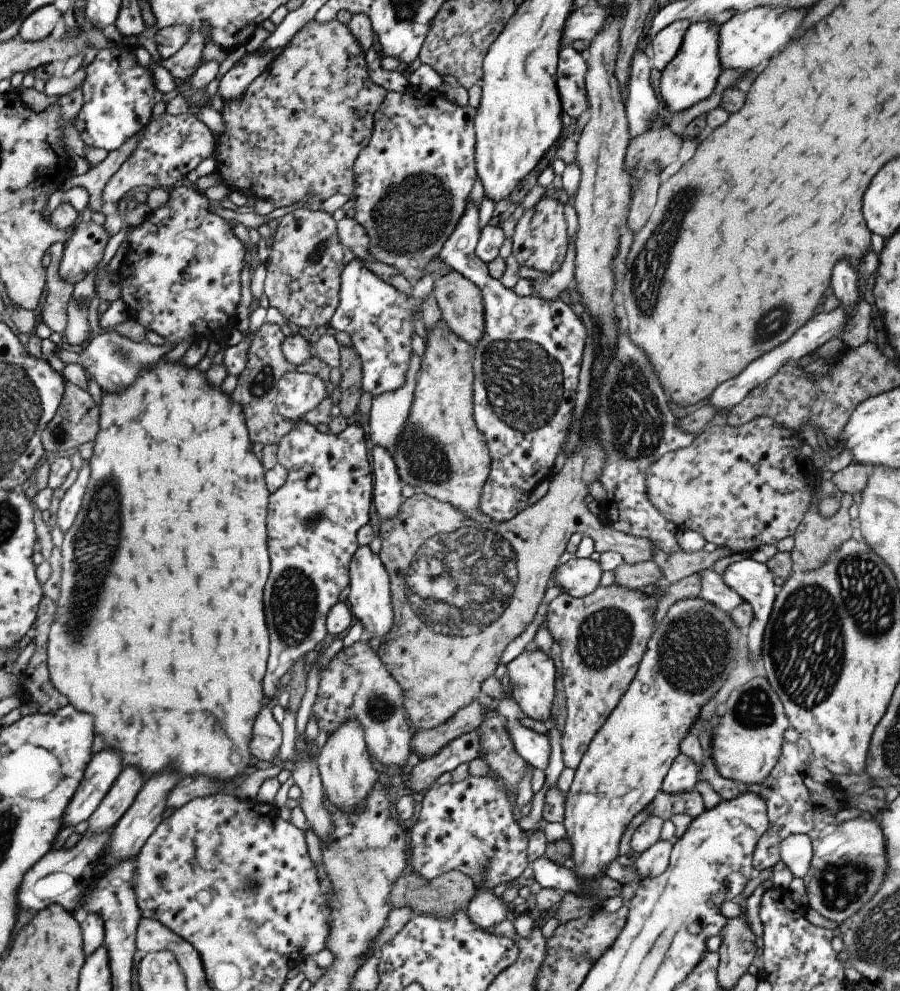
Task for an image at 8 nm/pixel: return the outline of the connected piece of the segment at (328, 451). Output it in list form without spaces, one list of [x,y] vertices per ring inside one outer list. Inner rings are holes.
[[[291,371],[283,374],[280,379],[276,381],[275,406],[277,413],[294,424],[287,434],[276,444],[276,458],[277,462],[286,470],[285,482],[269,496],[269,504],[267,504],[267,538],[269,538],[269,560],[271,560],[271,570],[269,570],[269,578],[263,590],[263,612],[265,612],[265,624],[267,624],[267,632],[269,632],[269,658],[267,658],[267,672],[263,676],[263,692],[265,697],[274,699],[279,692],[279,678],[292,668],[292,664],[301,656],[310,657],[319,646],[328,640],[326,628],[324,627],[326,614],[329,609],[339,600],[339,594],[345,586],[350,584],[348,576],[348,564],[358,547],[355,540],[355,533],[363,524],[369,520],[369,504],[372,502],[373,479],[371,474],[371,467],[367,461],[367,446],[365,445],[365,436],[361,426],[357,424],[347,425],[346,428],[338,434],[323,434],[315,429],[315,425],[307,421],[300,421],[299,419],[306,415],[311,410],[315,409],[320,402],[327,396],[327,385],[321,380],[320,376],[313,373],[305,373],[300,371]]]

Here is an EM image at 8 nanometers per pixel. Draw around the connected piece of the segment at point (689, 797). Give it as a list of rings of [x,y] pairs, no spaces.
[[[694,790],[691,793],[668,795],[658,792],[653,800],[644,808],[649,815],[668,819],[673,815],[687,815],[695,818],[704,810],[701,795]]]

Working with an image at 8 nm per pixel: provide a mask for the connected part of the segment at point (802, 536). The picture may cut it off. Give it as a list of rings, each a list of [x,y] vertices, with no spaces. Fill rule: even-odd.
[[[841,493],[840,506],[836,513],[829,517],[821,516],[818,513],[818,504],[809,508],[803,515],[802,521],[797,525],[795,532],[792,534],[794,544],[789,554],[792,563],[795,565],[794,570],[810,571],[816,569],[825,562],[827,555],[835,550],[844,540],[851,536],[852,528],[849,523],[852,517],[853,502],[851,495]]]

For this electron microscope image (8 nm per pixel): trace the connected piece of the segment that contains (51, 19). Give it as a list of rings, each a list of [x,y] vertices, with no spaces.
[[[53,5],[39,7],[37,10],[31,11],[25,20],[21,21],[18,34],[24,41],[45,38],[53,30],[53,26],[61,15]]]

